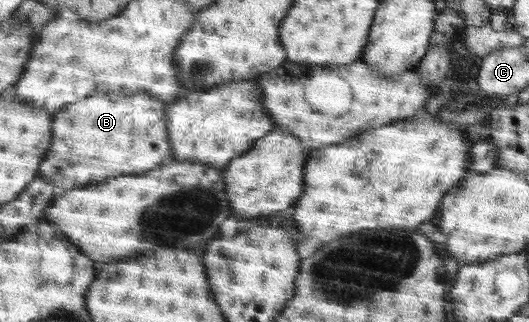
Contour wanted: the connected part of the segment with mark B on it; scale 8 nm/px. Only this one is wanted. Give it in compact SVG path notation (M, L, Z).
M142 92L123 98L114 93L99 94L82 101L83 103L73 103L67 107L67 111L55 115L53 141L49 147L51 151L46 150L45 158L38 167L38 176L52 183L55 188L67 192L82 186L94 186L120 175L144 173L171 161L173 144L170 143L166 123L168 104L163 100Z

